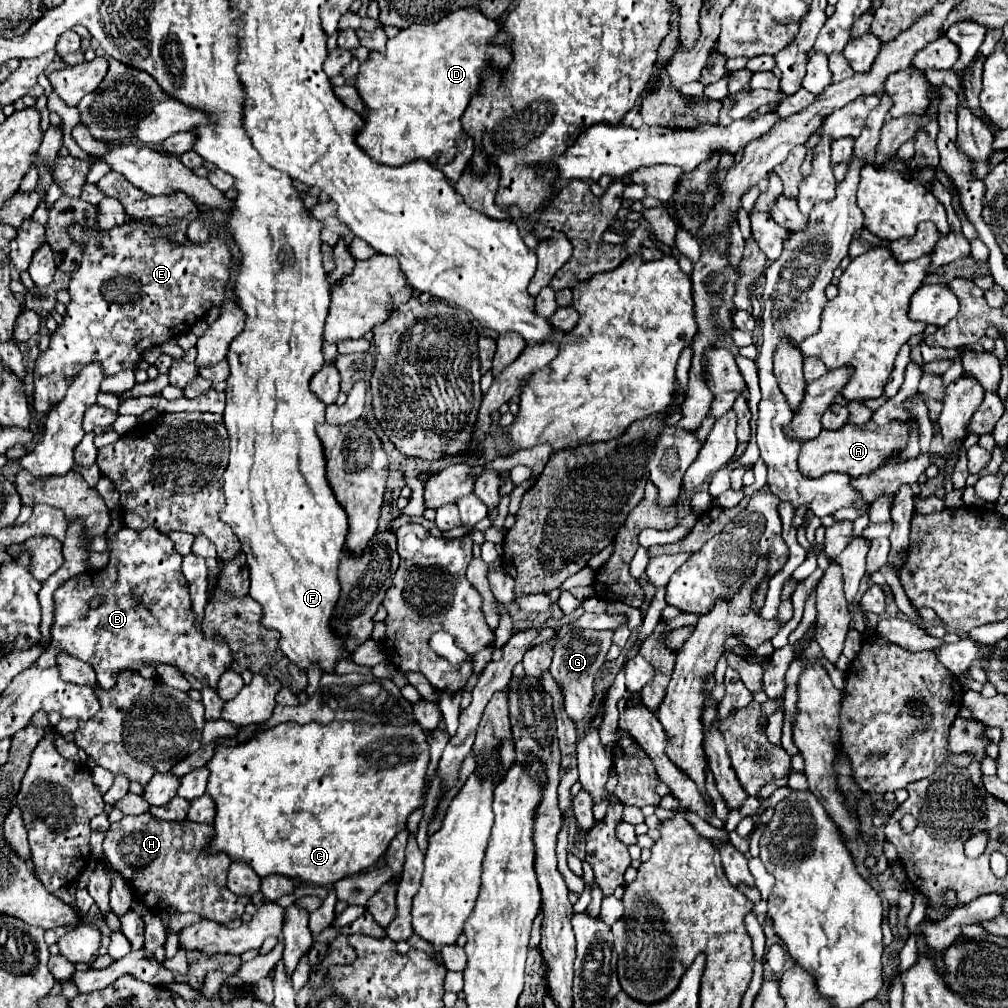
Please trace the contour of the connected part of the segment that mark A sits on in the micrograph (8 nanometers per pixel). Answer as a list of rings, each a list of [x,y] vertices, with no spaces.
[[[873,420],[865,424],[847,424],[841,430],[821,430],[821,434],[813,440],[807,440],[805,446],[801,446],[801,472],[809,478],[823,476],[827,472],[843,472],[853,474],[853,478],[861,474],[871,474],[877,468],[881,468],[893,454],[901,452],[909,440],[913,420],[905,422],[889,422],[885,426],[877,426]]]

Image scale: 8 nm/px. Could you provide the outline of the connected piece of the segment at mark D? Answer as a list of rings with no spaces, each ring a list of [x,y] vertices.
[[[467,6],[433,24],[411,24],[387,42],[385,52],[371,52],[369,60],[361,64],[355,84],[367,106],[365,128],[357,136],[359,146],[379,164],[403,166],[423,158],[437,166],[449,180],[457,180],[473,154],[473,140],[461,128],[461,114],[477,94],[483,72],[505,72],[513,62],[511,48],[493,42],[497,34],[501,34],[501,22],[483,16],[475,6]]]

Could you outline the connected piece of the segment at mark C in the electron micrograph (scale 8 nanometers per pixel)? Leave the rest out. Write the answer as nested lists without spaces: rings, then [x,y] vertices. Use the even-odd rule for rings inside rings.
[[[283,722],[275,728],[263,730],[255,734],[249,742],[239,742],[237,746],[225,746],[219,744],[215,748],[215,754],[211,762],[207,764],[209,768],[209,784],[207,784],[207,794],[213,798],[217,806],[215,814],[215,836],[211,838],[207,852],[209,854],[227,854],[233,862],[245,862],[249,864],[259,878],[267,878],[271,874],[281,874],[287,878],[297,878],[303,884],[309,886],[331,886],[343,876],[359,874],[373,866],[387,850],[389,842],[395,838],[399,830],[405,828],[407,816],[419,806],[419,798],[423,794],[425,786],[425,770],[429,764],[429,746],[427,746],[427,734],[421,730],[419,724],[413,726],[365,726],[365,722],[331,722],[329,726],[321,724],[297,724],[297,722]]]

